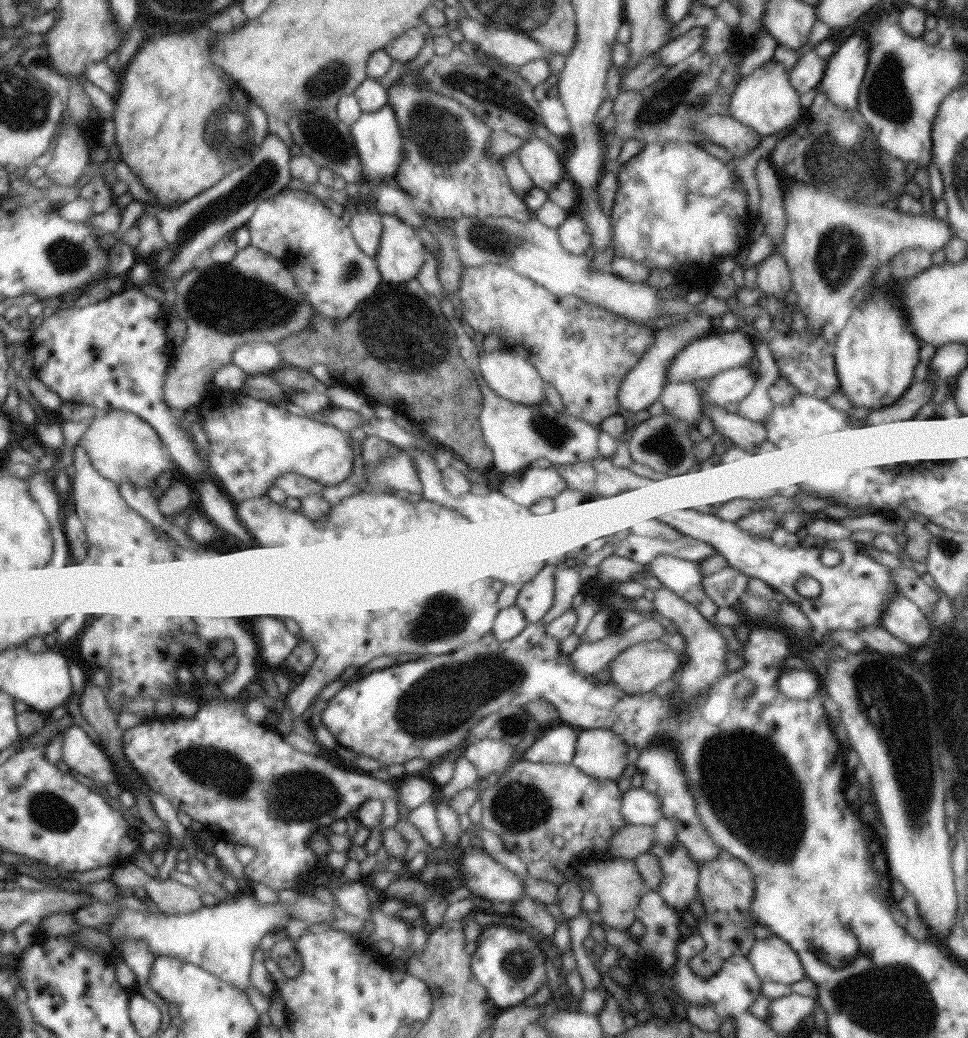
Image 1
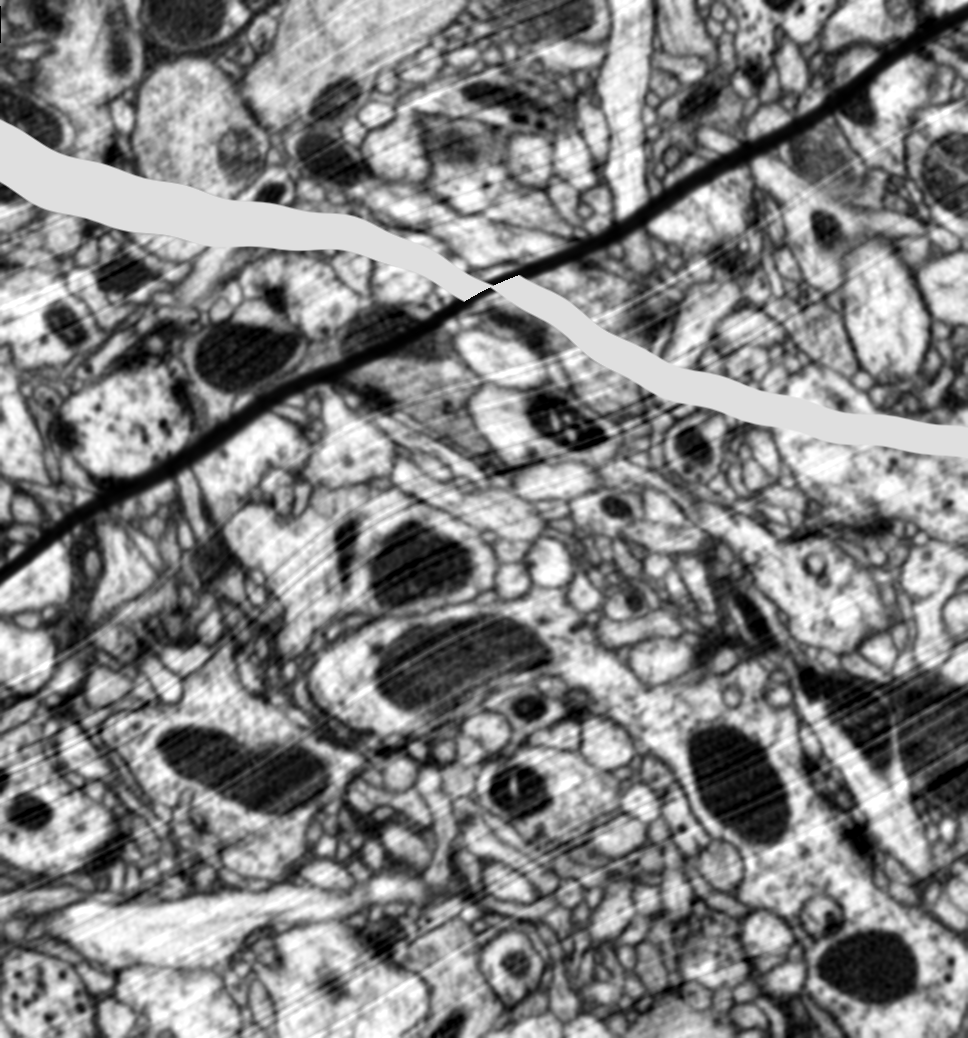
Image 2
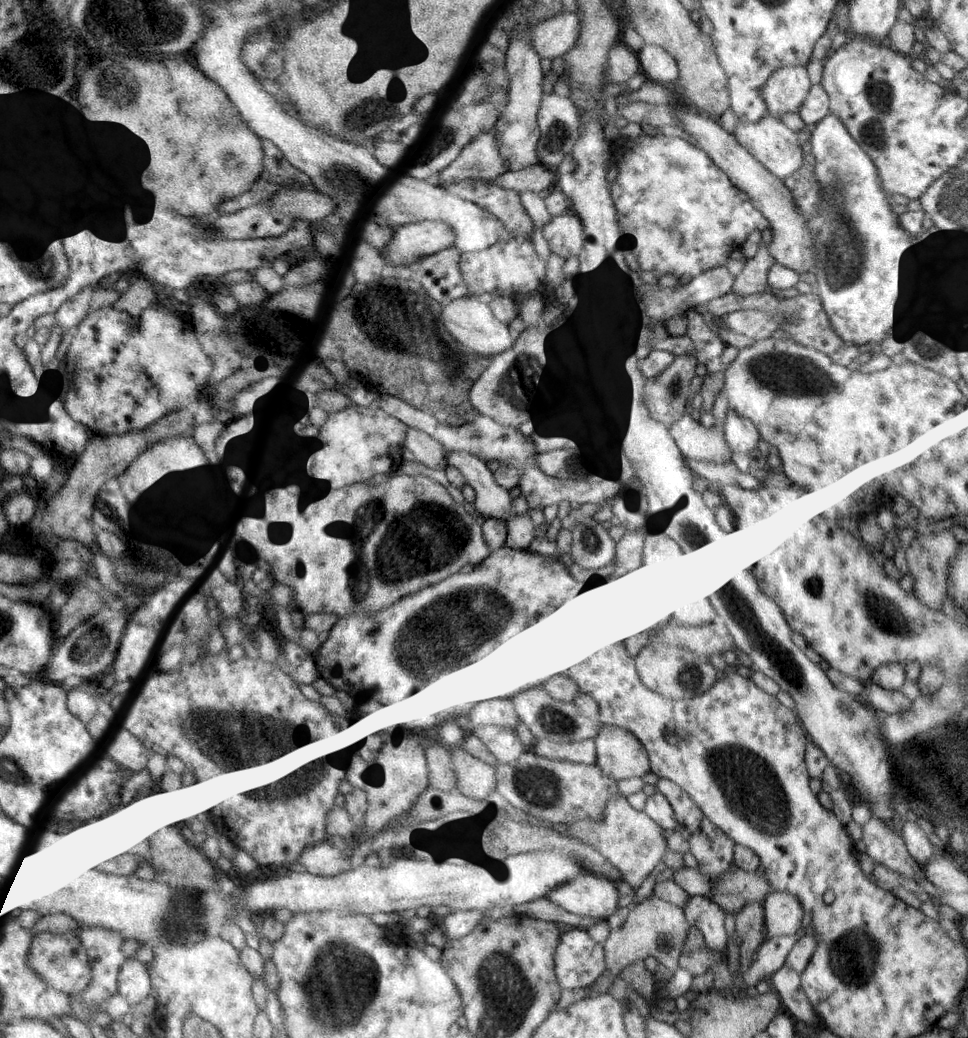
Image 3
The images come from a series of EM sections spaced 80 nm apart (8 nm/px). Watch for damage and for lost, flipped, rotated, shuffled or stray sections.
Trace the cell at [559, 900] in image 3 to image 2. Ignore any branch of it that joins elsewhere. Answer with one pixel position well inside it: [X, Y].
[499, 880]

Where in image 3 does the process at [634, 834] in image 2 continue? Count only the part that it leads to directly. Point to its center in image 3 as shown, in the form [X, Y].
[633, 841]

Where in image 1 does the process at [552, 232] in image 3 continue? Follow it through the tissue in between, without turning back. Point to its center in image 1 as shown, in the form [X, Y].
[574, 234]

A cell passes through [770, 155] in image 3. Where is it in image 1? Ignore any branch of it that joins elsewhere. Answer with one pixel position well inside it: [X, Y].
[764, 97]

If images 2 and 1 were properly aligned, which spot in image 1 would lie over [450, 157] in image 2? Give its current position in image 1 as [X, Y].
[433, 144]

